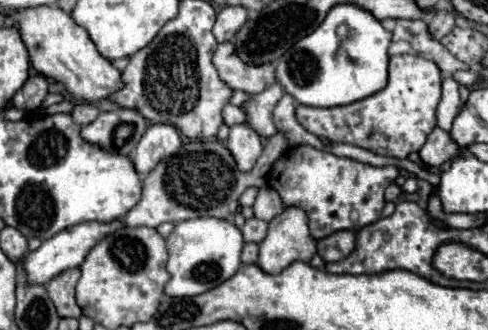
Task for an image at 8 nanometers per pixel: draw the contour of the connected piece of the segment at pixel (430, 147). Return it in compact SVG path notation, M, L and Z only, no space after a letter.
M436 127L426 139L424 147L420 149L420 159L430 167L440 167L444 161L452 159L458 151L460 147L450 139L450 135Z

